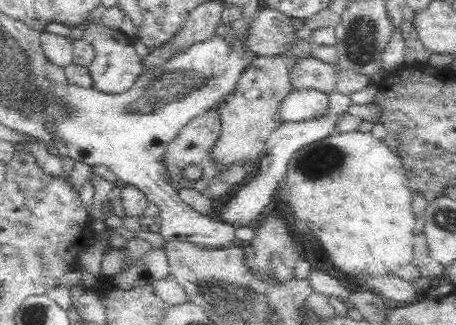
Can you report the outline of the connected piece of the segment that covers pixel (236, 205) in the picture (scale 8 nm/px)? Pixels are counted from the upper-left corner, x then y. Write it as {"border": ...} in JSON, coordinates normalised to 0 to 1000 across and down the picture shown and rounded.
{"border":[[[726,274],[719,283],[719,329],[711,354],[693,357],[667,372],[618,372],[618,378],[594,403],[583,437],[579,471],[570,480],[564,526],[553,551],[546,551],[546,566],[537,566],[533,578],[520,585],[515,603],[507,603],[498,625],[476,652],[469,671],[485,683],[511,689],[515,698],[553,698],[570,662],[581,649],[581,640],[599,622],[603,585],[610,578],[610,560],[627,542],[636,486],[662,449],[697,431],[708,431],[717,418],[735,409],[735,394],[743,382],[743,369],[763,351],[765,326],[774,314],[765,292],[752,289],[737,274]]]}

